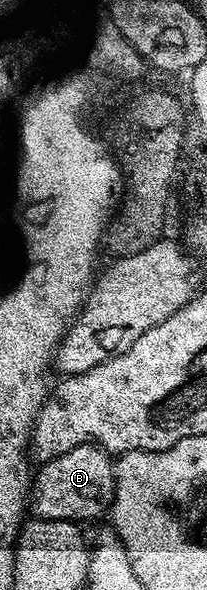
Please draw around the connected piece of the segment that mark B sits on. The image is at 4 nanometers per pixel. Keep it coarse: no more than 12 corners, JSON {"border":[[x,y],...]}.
{"border":[[98,446],[37,467],[33,517],[86,524],[113,507]]}

